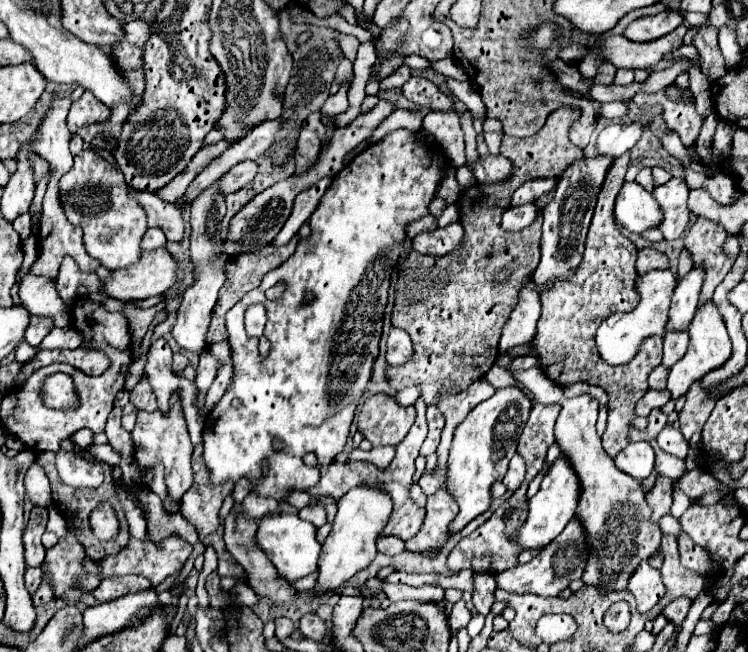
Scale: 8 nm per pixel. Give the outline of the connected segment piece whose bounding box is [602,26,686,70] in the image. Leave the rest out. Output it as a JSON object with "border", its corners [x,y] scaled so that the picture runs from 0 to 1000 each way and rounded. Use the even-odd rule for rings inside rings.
{"border":[[[917,40],[904,43],[893,55],[872,64],[845,64],[834,55],[816,55],[805,67],[805,92],[818,95],[824,104],[872,104],[890,83],[912,71]]]}

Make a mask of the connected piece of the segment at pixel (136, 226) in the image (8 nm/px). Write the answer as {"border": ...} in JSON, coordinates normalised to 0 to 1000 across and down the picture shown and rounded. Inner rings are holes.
{"border":[[[112,230],[99,239],[96,261],[83,270],[80,294],[88,334],[96,344],[110,347],[112,377],[123,396],[134,399],[134,405],[147,414],[168,411],[171,405],[182,405],[182,399],[187,399],[187,374],[198,350],[193,319],[171,301],[166,270],[155,255],[144,252],[126,230]]]}

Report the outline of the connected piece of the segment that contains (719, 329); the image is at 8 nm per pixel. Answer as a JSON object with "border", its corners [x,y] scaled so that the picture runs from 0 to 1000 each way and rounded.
{"border":[[[955,460],[941,463],[930,475],[930,485],[925,488],[925,497],[920,500],[920,512],[922,512],[920,540],[896,564],[896,577],[893,577],[893,598],[898,604],[898,613],[904,613],[906,607],[917,604],[922,589],[936,583],[944,571],[965,561],[973,552],[976,540],[979,540],[979,528],[976,528],[976,515],[973,515],[968,488],[963,485],[963,475],[957,475]]]}

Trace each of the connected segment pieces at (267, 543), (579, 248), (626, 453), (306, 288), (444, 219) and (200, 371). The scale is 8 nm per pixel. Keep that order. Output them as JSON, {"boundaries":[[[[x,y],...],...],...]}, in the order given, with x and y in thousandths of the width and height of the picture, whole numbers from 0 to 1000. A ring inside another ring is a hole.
{"boundaries":[[[[364,788],[345,804],[345,834],[353,840],[372,877],[385,890],[406,887],[425,871],[430,834],[422,828],[422,807],[401,798],[398,788]]],[[[813,239],[778,242],[778,245],[767,248],[749,270],[743,298],[735,307],[735,313],[727,319],[727,356],[725,356],[725,371],[722,371],[725,399],[711,423],[719,451],[727,451],[727,442],[738,442],[738,436],[743,436],[743,429],[757,429],[775,408],[783,359],[786,359],[794,316],[797,316],[797,304],[799,304],[802,285],[807,279],[807,270],[810,270],[816,252],[818,252],[818,242],[813,242]]],[[[845,678],[821,702],[821,709],[837,727],[858,736],[872,724],[874,687],[866,678]]],[[[537,196],[516,206],[508,218],[484,230],[455,267],[447,270],[441,288],[433,294],[425,319],[412,337],[417,356],[412,365],[401,365],[396,387],[369,414],[361,414],[350,436],[332,448],[302,482],[313,577],[305,601],[278,635],[273,653],[273,709],[283,742],[316,742],[318,736],[332,733],[340,758],[382,770],[388,755],[409,755],[428,736],[428,715],[406,715],[404,702],[409,693],[422,693],[428,712],[444,712],[460,690],[479,613],[495,586],[497,561],[505,549],[521,426],[540,383],[540,368],[545,365],[543,347],[575,328],[572,316],[580,307],[599,255],[602,245],[596,236],[578,233],[559,202]],[[374,429],[382,433],[380,451],[372,460],[358,460],[353,448]],[[412,448],[420,451],[417,463],[406,463]],[[337,466],[353,466],[358,479],[353,515],[361,518],[364,534],[356,549],[345,540],[345,518],[332,518],[326,509],[326,479]],[[313,610],[324,617],[316,629],[307,620]],[[366,675],[377,678],[377,690],[366,690]],[[353,702],[361,706],[358,730],[350,727]]],[[[599,313],[596,316],[596,322],[594,322],[594,328],[586,334],[586,344],[588,347],[599,347],[599,344],[604,344],[604,340],[612,340],[615,337],[615,313]]],[[[278,537],[273,543],[267,543],[267,555],[262,564],[262,580],[259,580],[259,592],[265,595],[262,613],[273,617],[273,601],[281,595],[281,589],[289,580],[289,564],[291,564],[291,552],[286,552]]]]}

